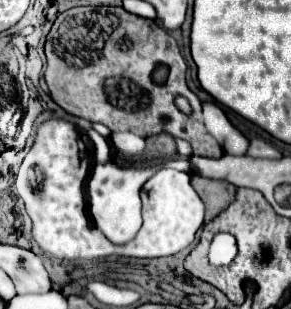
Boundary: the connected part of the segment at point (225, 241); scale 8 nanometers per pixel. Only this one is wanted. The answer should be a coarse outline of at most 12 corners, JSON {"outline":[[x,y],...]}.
{"outline":[[228,233],[214,236],[209,259],[217,267],[229,267],[238,252]]}

